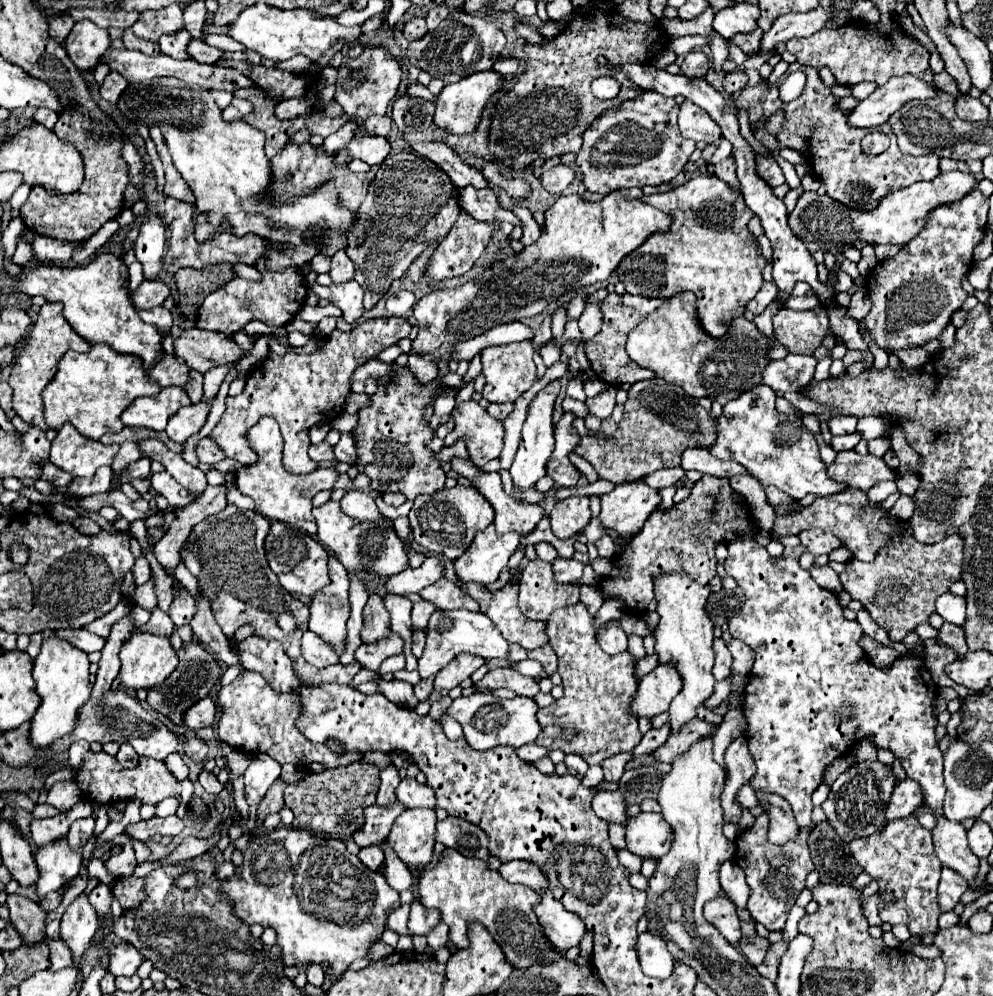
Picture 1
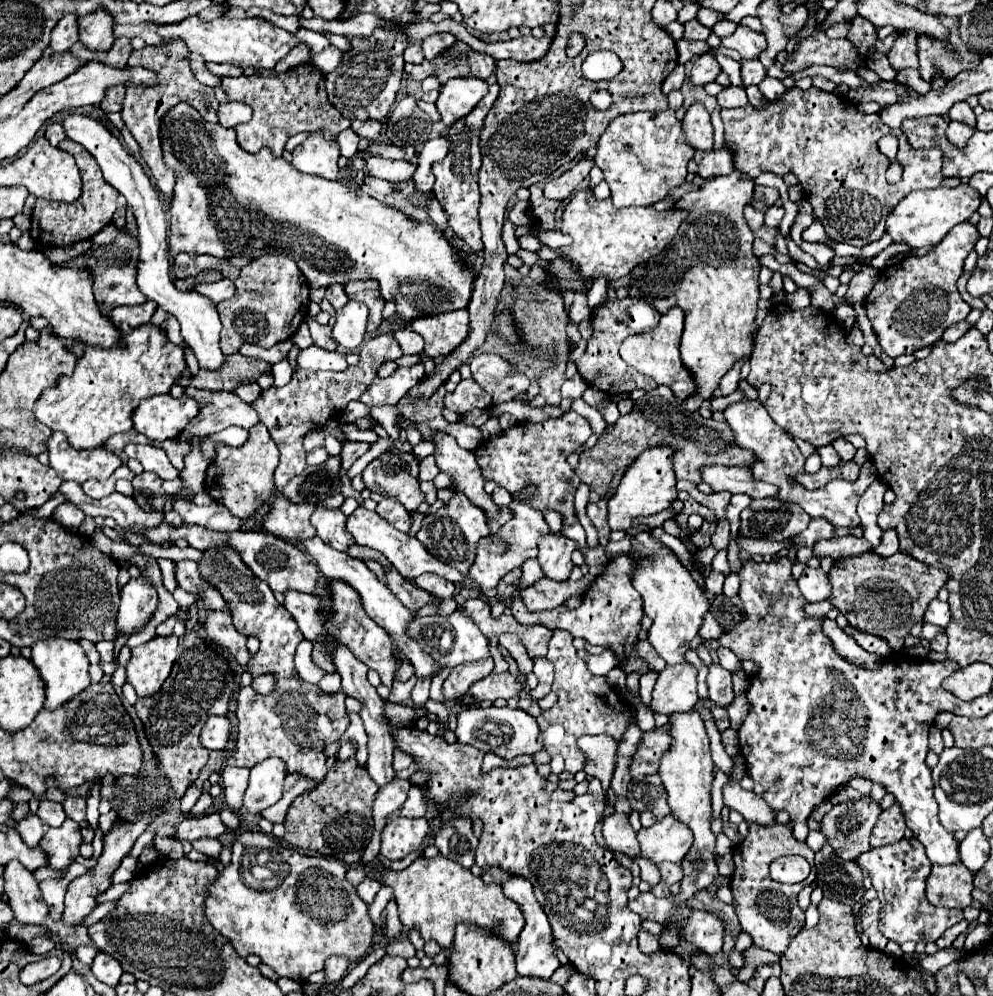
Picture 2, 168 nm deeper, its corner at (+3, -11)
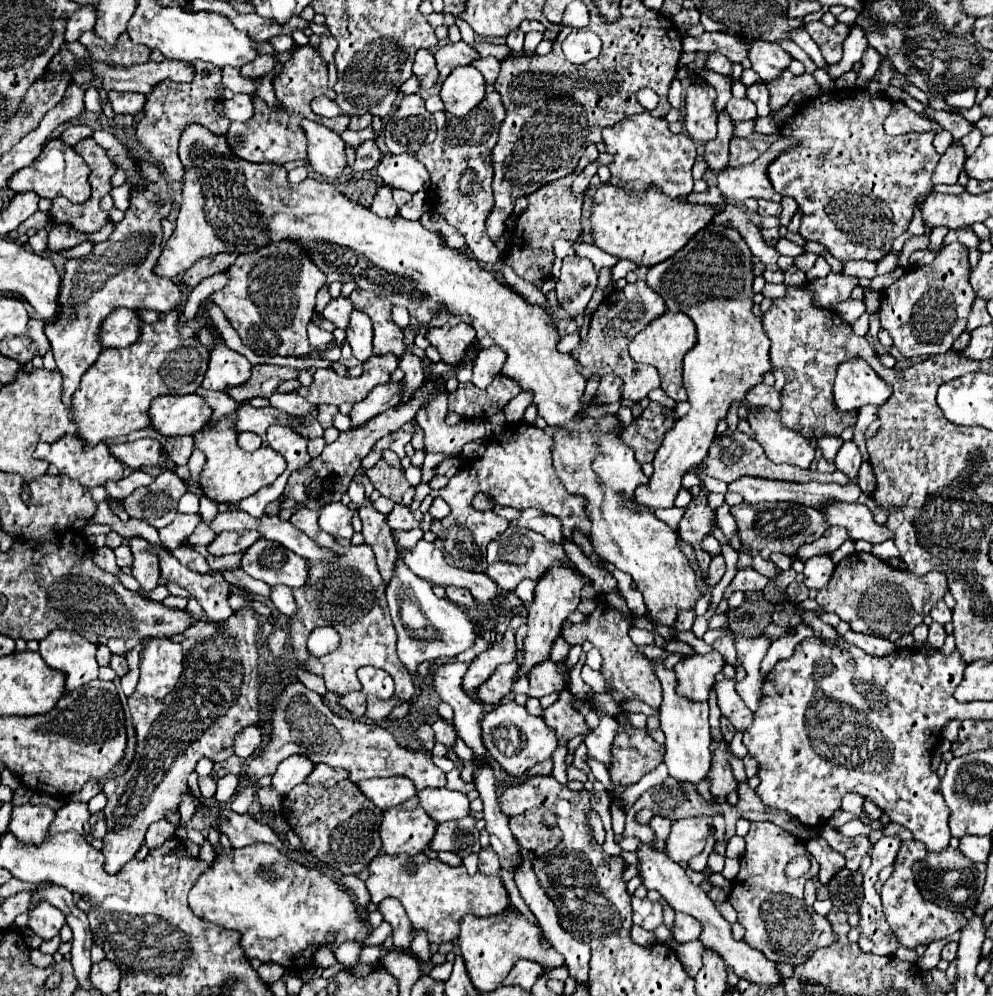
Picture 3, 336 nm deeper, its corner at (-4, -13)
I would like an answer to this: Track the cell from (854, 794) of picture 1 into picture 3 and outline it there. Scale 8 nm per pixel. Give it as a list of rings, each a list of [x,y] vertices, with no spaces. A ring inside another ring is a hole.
[[[828,824],[822,828],[821,837],[828,841],[832,849],[840,851],[846,857],[846,867],[852,873],[860,869],[860,861],[866,857],[866,853],[872,847],[866,837],[846,837]]]

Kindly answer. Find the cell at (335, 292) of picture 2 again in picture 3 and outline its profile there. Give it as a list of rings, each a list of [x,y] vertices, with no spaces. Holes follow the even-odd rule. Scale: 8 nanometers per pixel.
[[[338,297],[332,299],[328,303],[328,307],[322,311],[322,317],[328,319],[330,323],[334,323],[338,329],[346,329],[348,321],[350,321],[350,313],[352,313],[352,301],[346,297]]]

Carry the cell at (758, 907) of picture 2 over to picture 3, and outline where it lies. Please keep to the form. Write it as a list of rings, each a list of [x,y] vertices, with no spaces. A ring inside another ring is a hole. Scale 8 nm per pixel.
[[[760,821],[752,823],[746,835],[746,851],[740,859],[740,873],[734,881],[728,901],[738,913],[738,923],[744,927],[744,943],[762,951],[774,963],[788,963],[792,967],[804,963],[816,949],[832,945],[836,935],[826,917],[818,915],[802,899],[802,889],[808,877],[818,873],[818,867],[812,865],[804,877],[788,879],[784,869],[796,855],[810,855],[804,841],[790,835],[788,831],[776,827],[774,823]]]

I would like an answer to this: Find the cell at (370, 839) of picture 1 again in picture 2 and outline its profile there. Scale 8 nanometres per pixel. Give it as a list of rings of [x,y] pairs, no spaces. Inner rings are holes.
[[[411,787],[411,793],[409,793],[409,799],[405,801],[405,805],[387,817],[387,823],[395,817],[423,817],[425,815],[425,807],[427,807],[427,799],[425,799],[425,793],[421,787]]]

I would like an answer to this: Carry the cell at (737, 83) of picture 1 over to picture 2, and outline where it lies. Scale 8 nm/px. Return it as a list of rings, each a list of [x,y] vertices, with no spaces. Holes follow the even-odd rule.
[[[725,87],[719,95],[717,95],[717,103],[721,107],[743,107],[747,103],[747,95],[743,87]]]

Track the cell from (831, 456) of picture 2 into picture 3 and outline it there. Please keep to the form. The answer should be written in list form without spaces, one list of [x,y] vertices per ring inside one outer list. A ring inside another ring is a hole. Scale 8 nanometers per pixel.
[[[820,437],[818,447],[822,449],[824,459],[834,461],[834,457],[836,457],[836,453],[838,453],[838,449],[840,449],[840,445],[842,445],[842,443],[844,443],[844,441],[842,441],[842,437]]]

